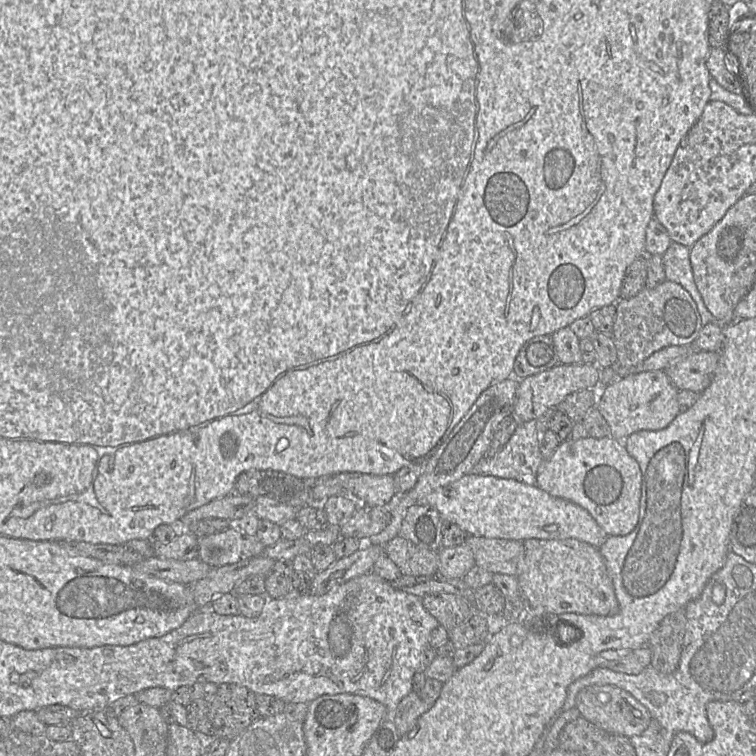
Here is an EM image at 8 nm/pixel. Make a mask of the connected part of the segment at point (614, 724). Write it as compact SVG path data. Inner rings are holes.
M614 685L584 687L576 696L576 707L582 717L600 729L628 738L642 734L650 724L650 713L636 698Z

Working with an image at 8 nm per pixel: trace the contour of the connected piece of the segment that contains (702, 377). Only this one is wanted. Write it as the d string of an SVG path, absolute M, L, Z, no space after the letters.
M694 351L665 373L678 390L701 393L710 385L718 360L719 352Z

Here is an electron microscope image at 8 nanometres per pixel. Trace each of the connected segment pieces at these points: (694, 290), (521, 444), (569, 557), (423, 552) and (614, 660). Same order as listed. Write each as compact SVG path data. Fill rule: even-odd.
M672 241L662 255L666 279L680 284L688 291L696 303L701 316L702 325L715 322L714 316L705 306L702 296L694 281L690 261L690 248Z
M537 419L519 423L507 444L496 454L486 455L470 471L536 485L538 469L544 460L539 445Z
M538 539L523 541L522 571L516 576L528 615L568 612L611 616L619 611L612 579L599 550L575 539Z
M399 535L384 545L384 554L397 565L402 575L429 576L438 571L438 551L421 548Z
M641 646L633 650L607 650L601 652L601 666L617 672L639 674L651 665L651 650Z

